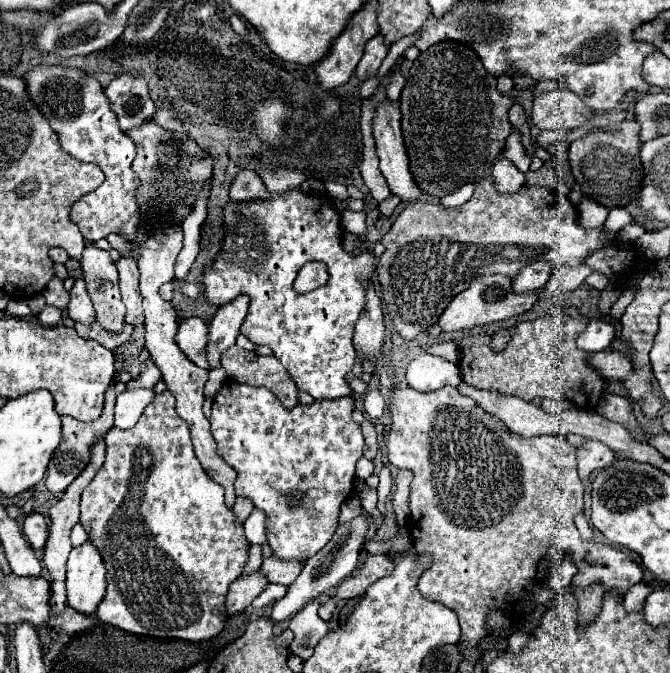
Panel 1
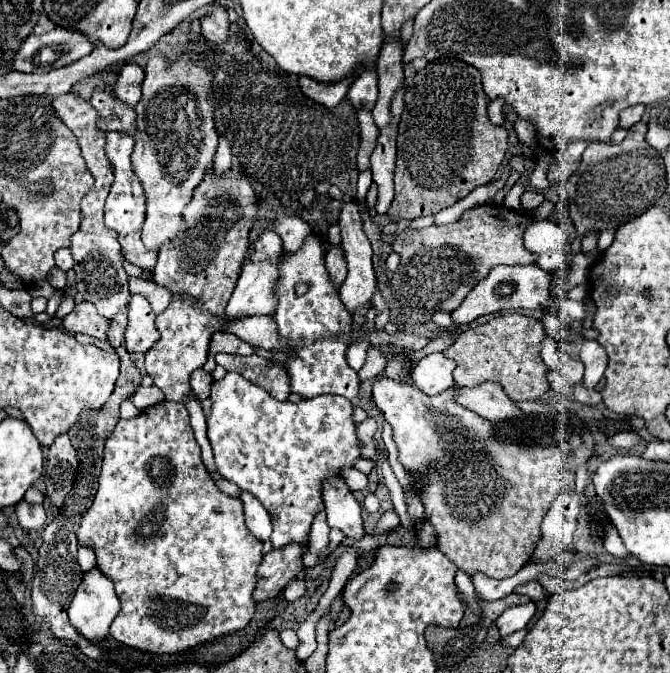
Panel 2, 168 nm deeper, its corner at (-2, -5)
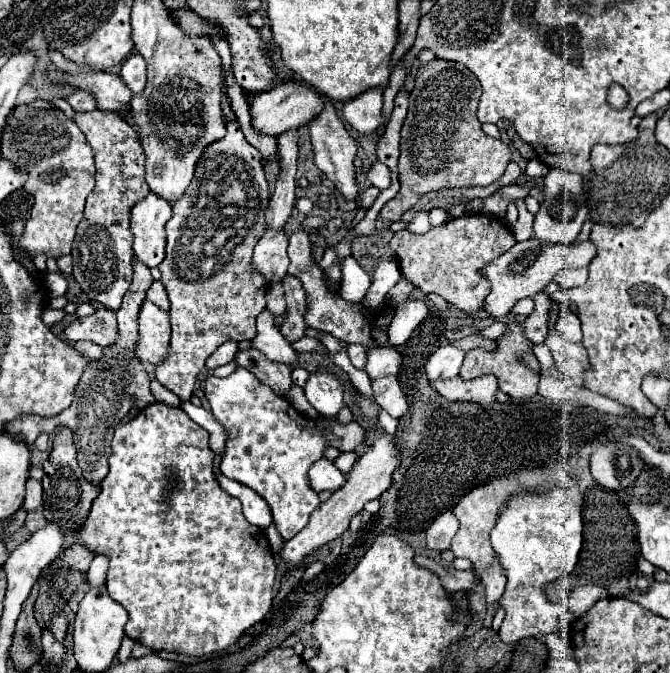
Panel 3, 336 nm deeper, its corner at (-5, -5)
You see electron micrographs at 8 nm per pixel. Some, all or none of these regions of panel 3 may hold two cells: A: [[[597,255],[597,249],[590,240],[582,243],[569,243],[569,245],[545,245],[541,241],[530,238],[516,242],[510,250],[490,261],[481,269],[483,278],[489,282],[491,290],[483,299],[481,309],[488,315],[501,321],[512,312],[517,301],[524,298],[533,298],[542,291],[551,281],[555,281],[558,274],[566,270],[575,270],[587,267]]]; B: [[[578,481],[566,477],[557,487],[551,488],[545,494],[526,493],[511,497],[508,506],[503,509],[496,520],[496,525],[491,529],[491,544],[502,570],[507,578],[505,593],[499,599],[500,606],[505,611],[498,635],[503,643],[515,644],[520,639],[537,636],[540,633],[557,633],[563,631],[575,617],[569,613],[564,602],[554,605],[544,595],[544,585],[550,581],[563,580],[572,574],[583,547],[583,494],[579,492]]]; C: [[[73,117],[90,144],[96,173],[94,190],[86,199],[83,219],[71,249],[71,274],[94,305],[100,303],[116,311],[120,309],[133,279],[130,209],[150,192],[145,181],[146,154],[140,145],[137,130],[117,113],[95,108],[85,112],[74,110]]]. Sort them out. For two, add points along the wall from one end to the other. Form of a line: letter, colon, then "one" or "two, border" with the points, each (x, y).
A: one
B: one
C: one

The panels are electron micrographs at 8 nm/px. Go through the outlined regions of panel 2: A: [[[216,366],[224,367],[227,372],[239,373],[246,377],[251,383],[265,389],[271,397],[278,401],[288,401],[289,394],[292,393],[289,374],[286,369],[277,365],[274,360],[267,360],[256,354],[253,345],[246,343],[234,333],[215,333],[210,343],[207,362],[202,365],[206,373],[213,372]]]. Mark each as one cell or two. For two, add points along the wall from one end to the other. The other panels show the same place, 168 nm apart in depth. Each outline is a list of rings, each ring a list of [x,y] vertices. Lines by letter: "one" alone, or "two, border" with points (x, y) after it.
A: two, border (255, 354), (241, 355), (221, 351), (214, 358), (217, 365)

